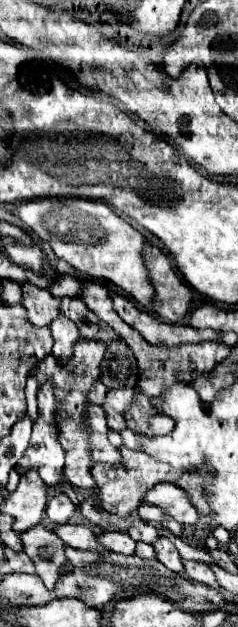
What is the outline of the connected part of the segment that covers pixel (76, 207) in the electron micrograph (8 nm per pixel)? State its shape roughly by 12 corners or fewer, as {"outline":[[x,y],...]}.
{"outline":[[22,203],[18,217],[80,273],[142,307],[146,237],[106,203]]}

